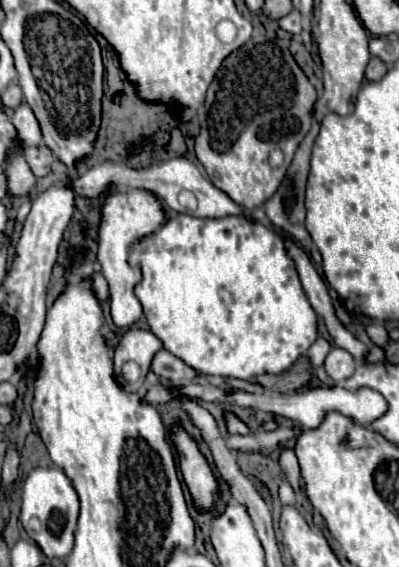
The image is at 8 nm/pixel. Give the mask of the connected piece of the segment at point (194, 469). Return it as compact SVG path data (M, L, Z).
M174 424L170 430L170 440L176 444L178 452L182 454L180 470L184 484L190 490L190 496L194 500L194 508L200 512L214 508L214 496L220 494L220 484L206 460L206 456L200 452L196 440L180 426Z

